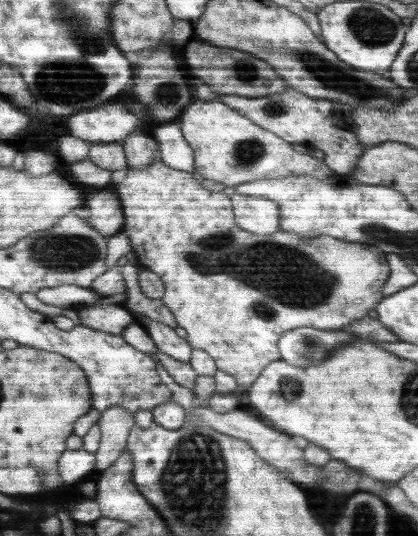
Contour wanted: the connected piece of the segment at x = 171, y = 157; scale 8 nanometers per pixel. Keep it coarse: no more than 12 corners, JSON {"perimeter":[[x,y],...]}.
{"perimeter":[[179,123],[154,126],[160,161],[194,171],[193,149]]}

